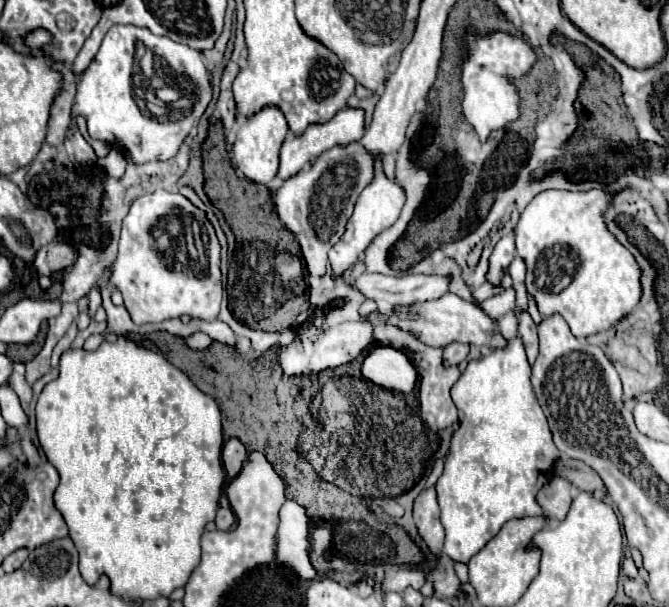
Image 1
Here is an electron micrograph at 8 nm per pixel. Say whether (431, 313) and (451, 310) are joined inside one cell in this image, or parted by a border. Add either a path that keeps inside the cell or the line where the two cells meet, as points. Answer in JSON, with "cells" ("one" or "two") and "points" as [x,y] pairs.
{"cells":"one","points":[[450,308]]}

